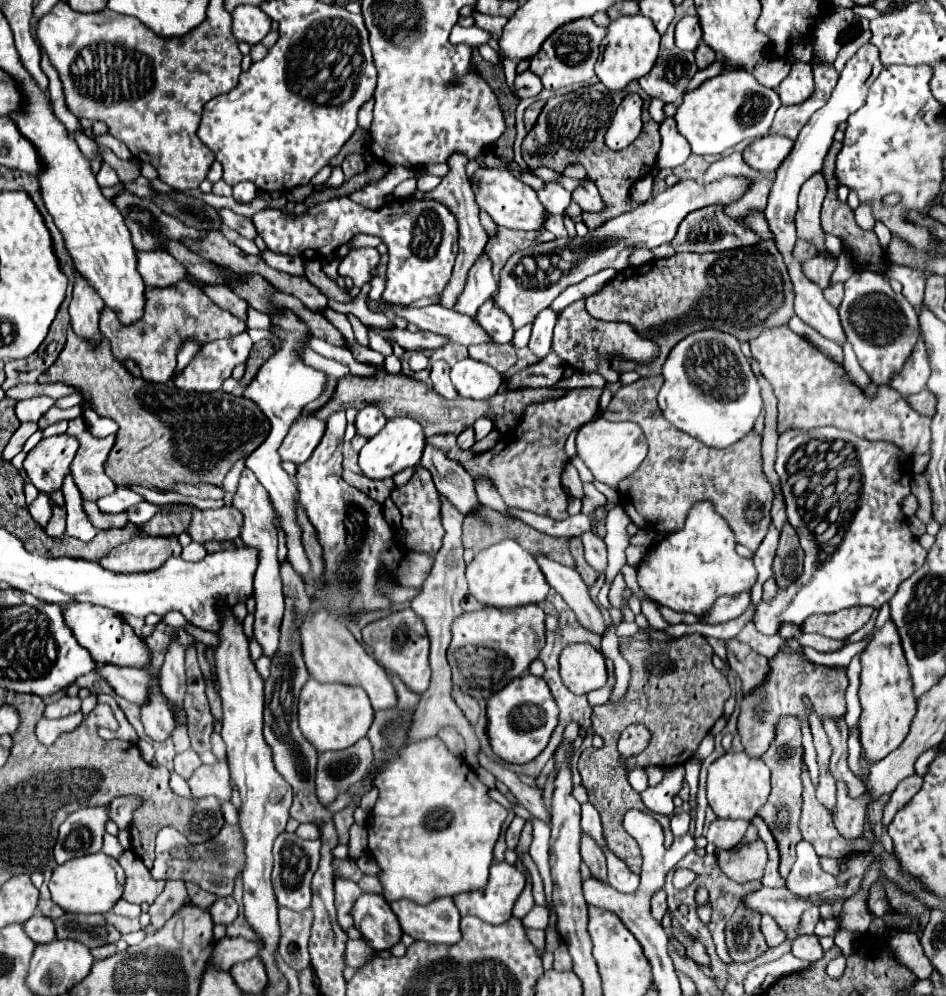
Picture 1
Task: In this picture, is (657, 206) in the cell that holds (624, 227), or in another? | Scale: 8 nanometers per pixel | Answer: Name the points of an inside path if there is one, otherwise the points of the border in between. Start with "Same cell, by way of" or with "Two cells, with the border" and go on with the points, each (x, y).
Same cell, by way of (638, 218)

